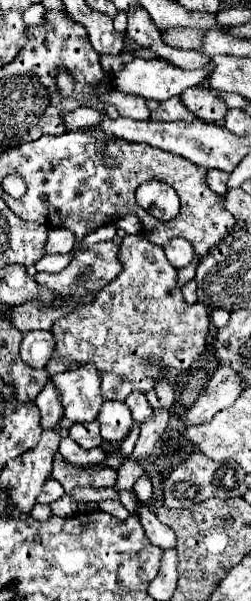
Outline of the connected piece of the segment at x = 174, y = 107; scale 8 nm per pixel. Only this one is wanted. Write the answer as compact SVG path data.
M172 97L162 103L162 111L154 111L152 121L198 121L198 117L192 117L188 109L184 109L180 97Z

